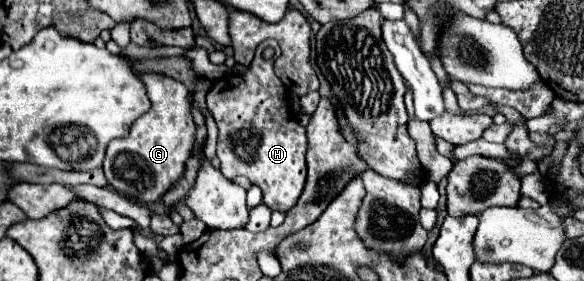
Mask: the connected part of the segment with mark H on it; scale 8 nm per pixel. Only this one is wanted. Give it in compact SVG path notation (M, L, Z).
M262 42L250 70L244 76L236 74L216 80L206 102L220 132L218 158L222 174L230 180L246 176L252 184L262 188L262 202L270 210L288 212L298 202L306 182L308 138L306 128L298 124L288 106L284 84L274 74L276 58L278 42Z

